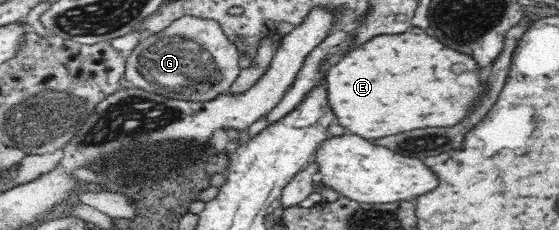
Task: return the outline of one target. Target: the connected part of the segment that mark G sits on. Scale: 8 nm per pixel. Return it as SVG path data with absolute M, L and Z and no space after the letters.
M191 16L176 19L161 34L141 39L135 49L126 54L125 79L133 85L132 87L165 97L173 97L173 99L183 99L183 101L211 101L211 99L215 99L221 93L228 91L241 71L239 69L239 50L225 36L221 26L218 21L213 19Z

